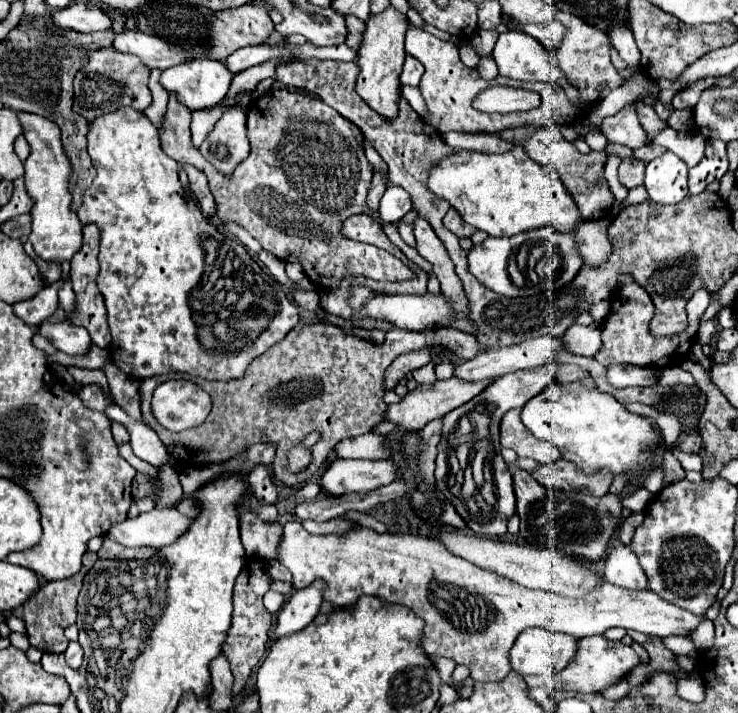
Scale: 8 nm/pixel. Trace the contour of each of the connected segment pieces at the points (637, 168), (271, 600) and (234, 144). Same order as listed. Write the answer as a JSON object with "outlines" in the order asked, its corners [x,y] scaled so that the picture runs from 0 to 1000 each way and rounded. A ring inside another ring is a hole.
{"outlines":[[[[847,222],[839,231],[839,254],[850,262],[858,265],[863,259],[873,257],[874,229],[863,226],[862,222]]],[[[362,829],[359,832],[359,851],[367,857],[367,860],[375,860],[386,843],[386,837],[381,832],[373,832],[373,829]]],[[[332,153],[305,156],[302,164],[291,173],[291,181],[283,187],[272,203],[272,217],[302,245],[313,245],[318,234],[337,217],[337,195],[332,187]],[[289,203],[305,203],[308,220],[297,223],[286,215]]]]}

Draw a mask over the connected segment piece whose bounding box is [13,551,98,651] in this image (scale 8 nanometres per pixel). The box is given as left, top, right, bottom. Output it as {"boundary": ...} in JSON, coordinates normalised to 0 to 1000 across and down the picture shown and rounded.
{"boundary":[[[118,773],[111,783],[110,804],[85,812],[85,815],[66,815],[56,823],[56,829],[47,835],[45,843],[39,843],[39,849],[31,849],[28,854],[20,854],[18,863],[31,868],[37,877],[37,891],[45,907],[56,910],[56,913],[88,913],[88,907],[93,905],[93,899],[85,891],[85,882],[96,874],[102,874],[104,865],[104,837],[112,822],[112,809],[121,804],[121,798],[126,795],[126,790],[133,785],[133,780],[126,774]]]}

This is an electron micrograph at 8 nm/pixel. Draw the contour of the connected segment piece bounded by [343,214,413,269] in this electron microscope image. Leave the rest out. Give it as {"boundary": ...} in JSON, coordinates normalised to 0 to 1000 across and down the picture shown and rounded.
{"boundary":[[[489,300],[473,304],[473,307],[467,310],[467,316],[465,316],[465,324],[467,324],[467,332],[473,332],[473,335],[492,338],[492,341],[503,341],[503,344],[508,344],[508,346],[516,346],[516,349],[533,355],[538,363],[549,366],[549,369],[560,377],[560,366],[554,366],[554,363],[543,355],[543,349],[527,338],[527,332],[519,327],[516,316],[503,303]]]}

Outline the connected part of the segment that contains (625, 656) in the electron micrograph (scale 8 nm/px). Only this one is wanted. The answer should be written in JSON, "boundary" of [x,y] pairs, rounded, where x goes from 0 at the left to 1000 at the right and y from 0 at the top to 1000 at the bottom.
{"boundary":[[[814,891],[790,893],[779,924],[760,944],[755,944],[755,961],[776,972],[812,972],[814,966],[825,964],[836,952],[844,952],[866,930],[869,927],[863,916],[855,907],[844,905],[841,899],[822,899]]]}

